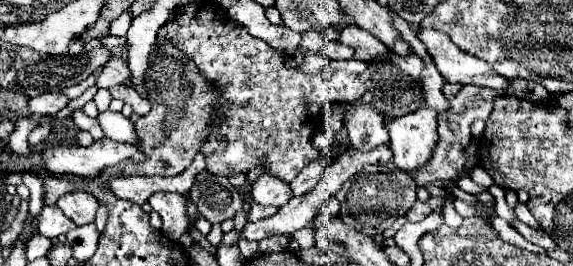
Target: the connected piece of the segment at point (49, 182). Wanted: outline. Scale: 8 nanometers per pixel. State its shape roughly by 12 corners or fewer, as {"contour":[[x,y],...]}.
{"contour":[[43,177],[43,202],[56,204],[59,196],[79,189],[61,177]]}

